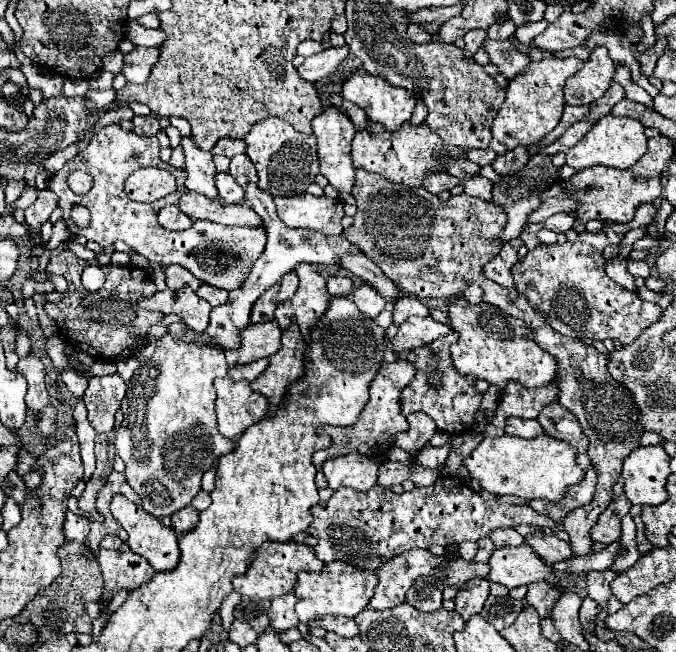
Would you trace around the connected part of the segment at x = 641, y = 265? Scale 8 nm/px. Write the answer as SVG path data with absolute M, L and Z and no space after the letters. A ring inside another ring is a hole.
M628 260L628 271L634 277L647 278L651 275L651 268L645 261Z

